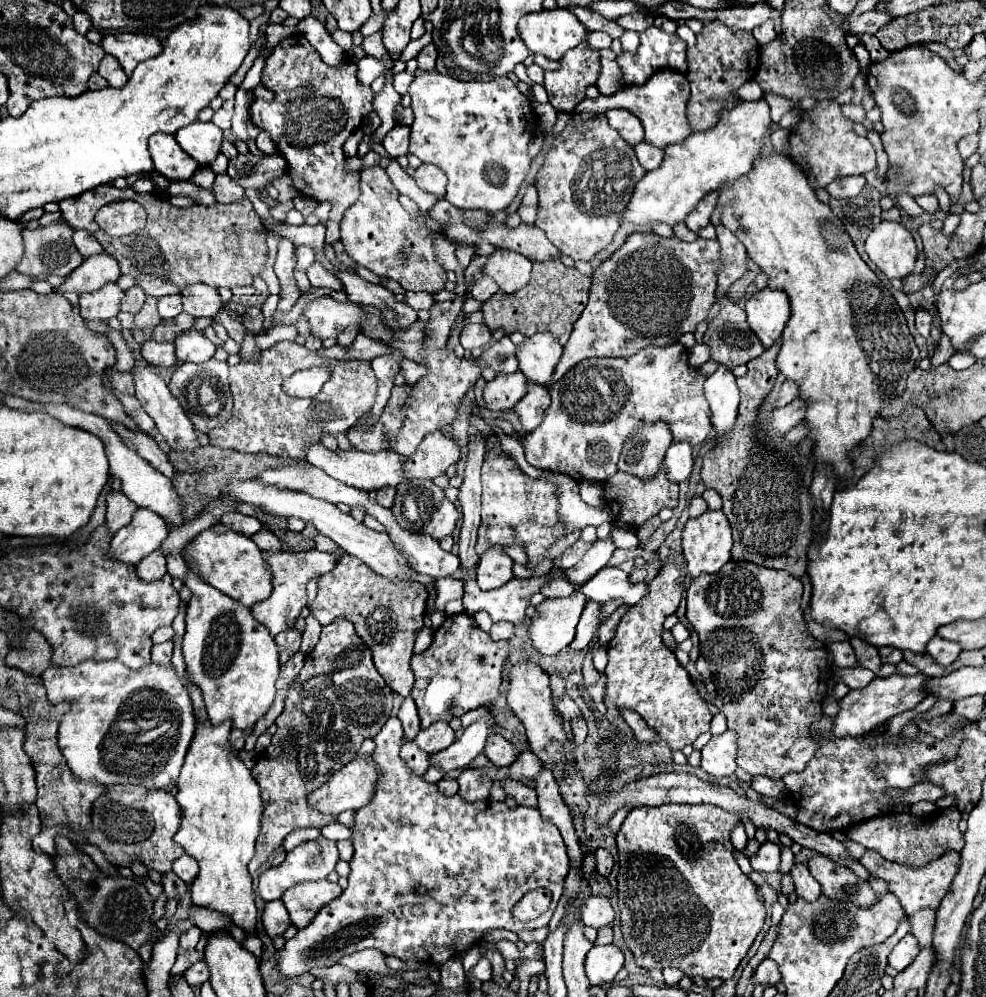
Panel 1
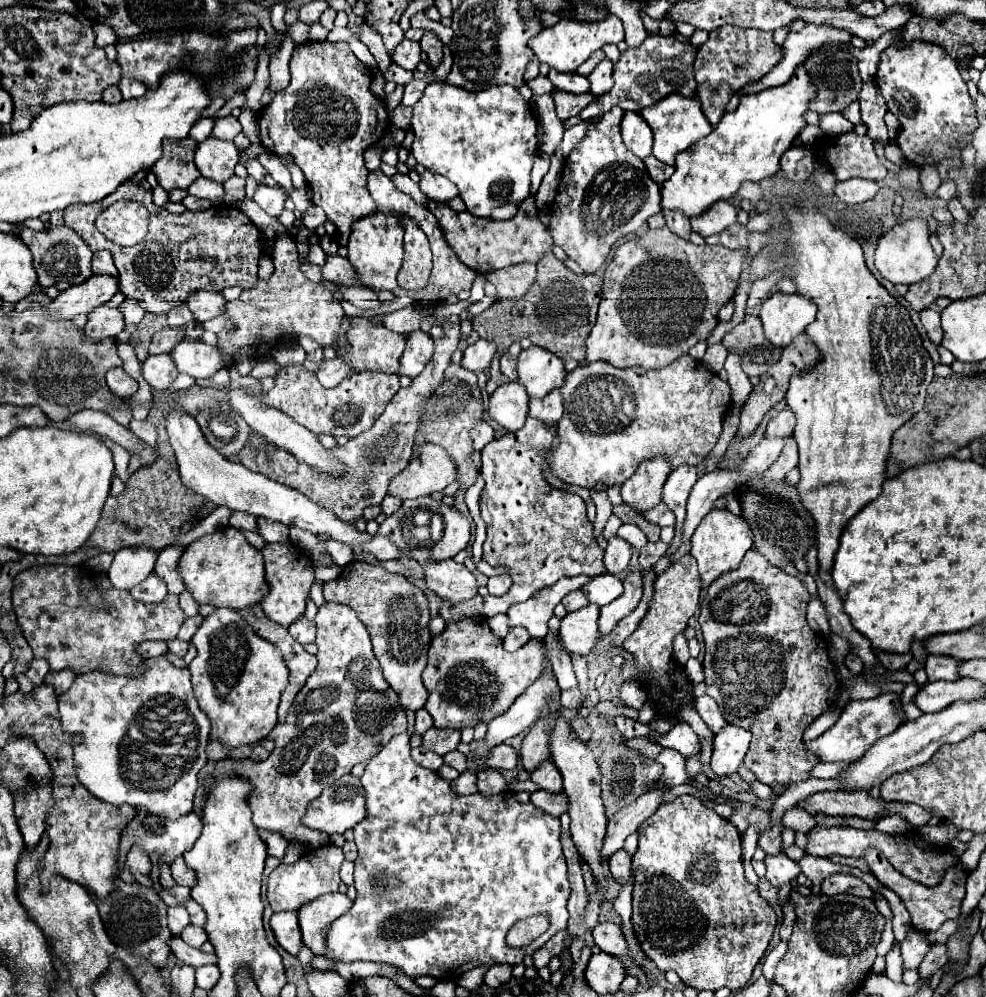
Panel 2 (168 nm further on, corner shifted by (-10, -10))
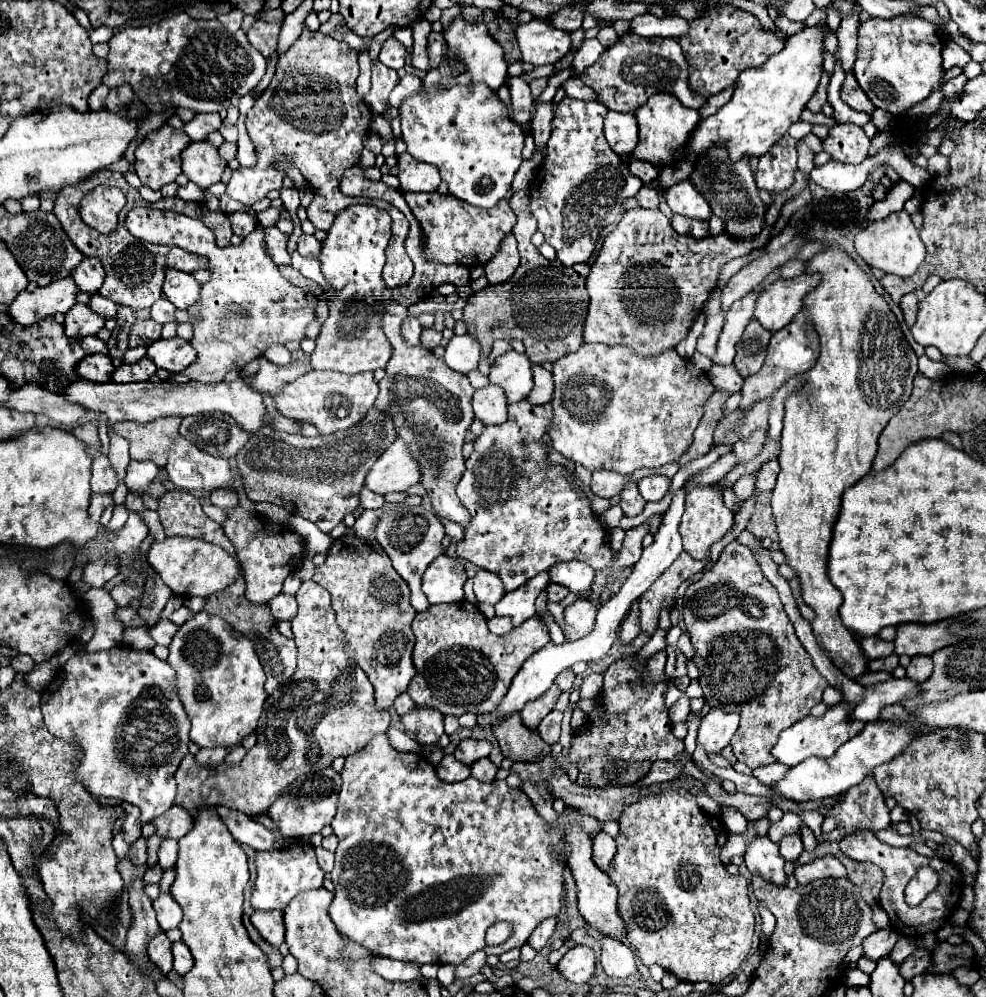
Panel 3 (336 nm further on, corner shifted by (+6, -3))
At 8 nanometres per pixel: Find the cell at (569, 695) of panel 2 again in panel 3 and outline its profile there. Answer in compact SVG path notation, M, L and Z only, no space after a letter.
M572 669L562 671L562 673L556 677L556 685L558 685L562 691L570 691L570 689L574 687L574 673L572 673Z

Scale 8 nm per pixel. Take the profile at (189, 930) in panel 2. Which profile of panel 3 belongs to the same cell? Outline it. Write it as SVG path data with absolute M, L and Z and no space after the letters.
M160 893L160 897L154 901L154 909L158 913L158 923L164 931L176 929L182 921L182 909L180 905L172 899L172 895Z

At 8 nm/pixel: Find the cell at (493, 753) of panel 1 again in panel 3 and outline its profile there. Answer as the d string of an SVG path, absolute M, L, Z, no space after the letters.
M464 739L458 743L456 751L454 751L454 757L458 761L462 761L464 765L472 765L474 761L482 759L482 757L488 757L492 751L492 743L482 739L482 741L476 741L476 739Z

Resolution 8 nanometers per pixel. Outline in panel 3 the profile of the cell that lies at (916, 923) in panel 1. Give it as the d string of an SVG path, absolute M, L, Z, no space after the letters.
M918 947L904 963L900 965L900 975L910 981L916 975L922 975L930 967L930 953L926 953L924 947Z

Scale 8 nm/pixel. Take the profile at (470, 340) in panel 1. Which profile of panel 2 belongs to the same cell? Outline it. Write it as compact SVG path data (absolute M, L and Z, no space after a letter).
M478 340L474 344L470 344L466 350L464 350L464 358L460 362L462 368L470 370L470 372L486 372L490 368L490 362L496 354L496 344L492 344L492 340Z

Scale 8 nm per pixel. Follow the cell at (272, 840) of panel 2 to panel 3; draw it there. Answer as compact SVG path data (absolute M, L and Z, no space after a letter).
M216 807L216 811L238 843L250 845L256 851L270 851L284 846L277 843L278 837L275 833L260 825L256 819L250 819L244 813L232 811L228 807Z

